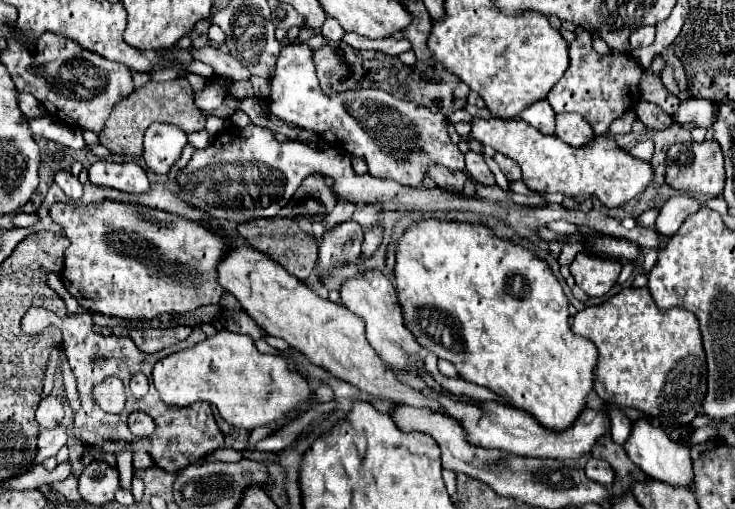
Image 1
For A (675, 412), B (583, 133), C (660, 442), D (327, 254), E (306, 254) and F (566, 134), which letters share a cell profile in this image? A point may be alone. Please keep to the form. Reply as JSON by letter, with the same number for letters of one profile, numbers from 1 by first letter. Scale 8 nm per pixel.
{"A":1,"B":2,"C":3,"D":4,"E":5,"F":2}

